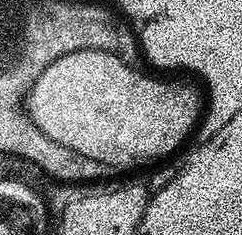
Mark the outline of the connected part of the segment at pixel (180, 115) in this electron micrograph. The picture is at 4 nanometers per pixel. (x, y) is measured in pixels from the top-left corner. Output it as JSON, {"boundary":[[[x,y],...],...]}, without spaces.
{"boundary":[[[74,51],[68,55],[62,55],[59,60],[53,61],[45,69],[29,88],[29,94],[25,99],[25,110],[32,123],[38,127],[42,135],[47,135],[55,143],[60,143],[62,147],[73,149],[85,157],[93,157],[93,161],[101,161],[108,169],[115,167],[135,167],[138,163],[151,163],[154,159],[163,159],[166,155],[171,155],[190,135],[196,130],[197,124],[201,119],[201,112],[204,110],[205,103],[199,95],[187,83],[170,83],[167,79],[154,79],[151,75],[146,75],[143,71],[138,71],[135,67],[123,63],[120,56],[113,51]]]}

